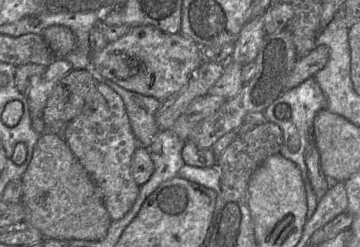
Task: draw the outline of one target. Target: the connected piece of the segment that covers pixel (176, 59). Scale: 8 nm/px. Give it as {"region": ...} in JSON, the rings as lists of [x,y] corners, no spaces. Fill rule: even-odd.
{"region":[[[151,25],[131,27],[126,35],[108,42],[102,51],[93,54],[91,62],[98,77],[162,102],[178,92],[203,63],[199,46],[192,39],[181,32],[169,34]]]}

